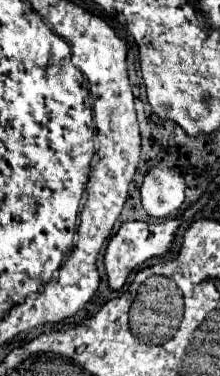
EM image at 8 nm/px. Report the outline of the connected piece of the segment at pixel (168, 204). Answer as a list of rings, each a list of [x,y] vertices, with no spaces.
[[[155,166],[141,184],[141,202],[151,218],[169,218],[179,214],[185,202],[183,178],[163,166]]]

